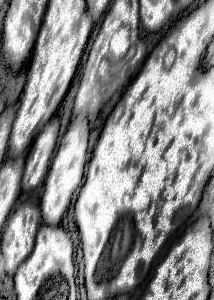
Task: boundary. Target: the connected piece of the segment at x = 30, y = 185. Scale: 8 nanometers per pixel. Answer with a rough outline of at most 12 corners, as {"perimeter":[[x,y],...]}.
{"perimeter":[[59,118],[37,136],[27,154],[21,190],[37,188],[49,170]]}

